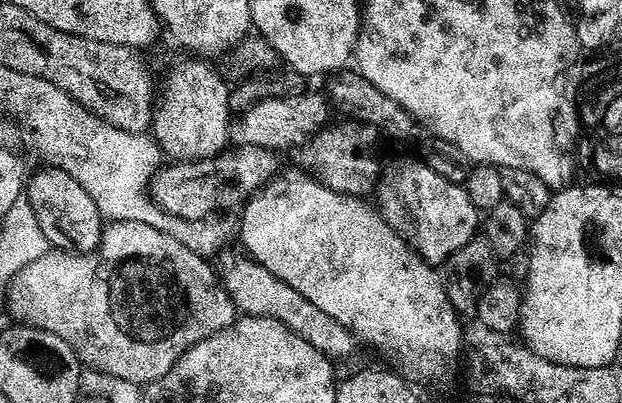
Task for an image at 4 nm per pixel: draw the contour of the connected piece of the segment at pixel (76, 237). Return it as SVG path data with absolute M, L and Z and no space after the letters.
M45 165L42 171L28 176L23 195L34 210L35 219L46 241L57 249L92 251L101 242L103 218L87 189L63 168Z

